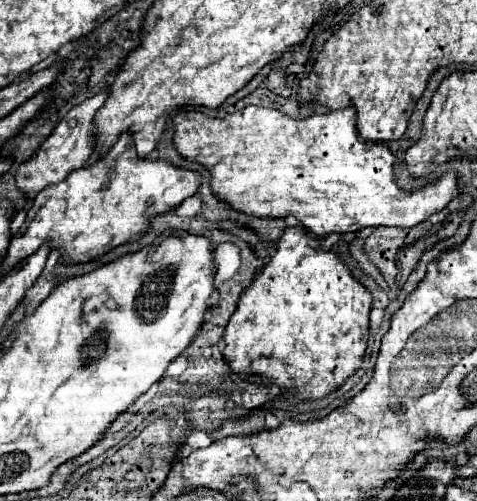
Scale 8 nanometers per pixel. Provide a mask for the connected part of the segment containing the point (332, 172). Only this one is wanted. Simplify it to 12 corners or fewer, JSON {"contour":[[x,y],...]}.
{"contour":[[353,105],[173,117],[217,199],[313,235],[413,227],[457,173],[407,193]]}

